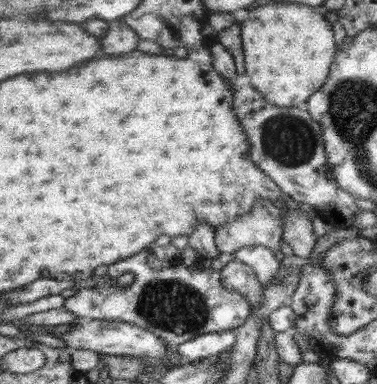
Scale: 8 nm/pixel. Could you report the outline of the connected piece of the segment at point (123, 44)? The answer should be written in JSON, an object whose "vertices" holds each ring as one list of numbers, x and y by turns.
{"vertices":[[125,19,110,21,107,34,101,37,104,44,103,54,127,54,137,50,141,37]]}

